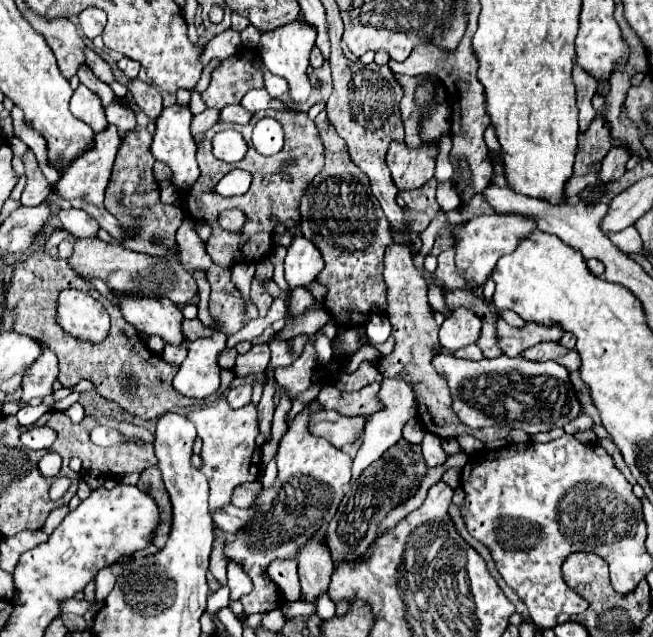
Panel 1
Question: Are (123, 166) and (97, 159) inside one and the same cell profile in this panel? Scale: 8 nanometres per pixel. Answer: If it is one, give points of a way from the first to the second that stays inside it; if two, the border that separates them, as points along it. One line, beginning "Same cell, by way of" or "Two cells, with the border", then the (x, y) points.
Two cells, with the border (121, 135), (121, 144), (117, 158), (114, 160), (111, 180), (105, 191), (106, 210), (113, 214), (118, 221)

